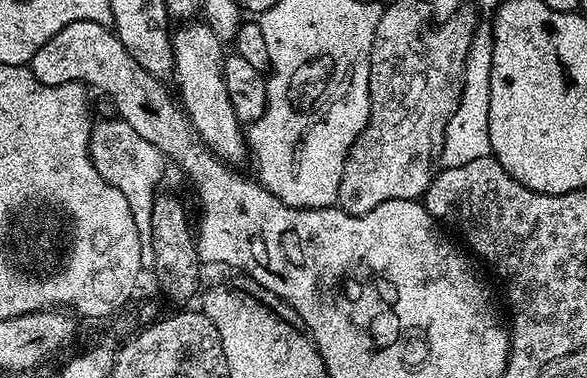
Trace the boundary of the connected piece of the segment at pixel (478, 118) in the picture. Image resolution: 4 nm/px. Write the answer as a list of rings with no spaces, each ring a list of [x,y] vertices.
[[[479,26],[475,29],[475,37],[463,67],[463,98],[443,131],[443,147],[437,157],[443,168],[465,166],[465,162],[474,162],[476,158],[492,155],[489,142],[489,82],[492,70],[491,30],[490,27]]]

